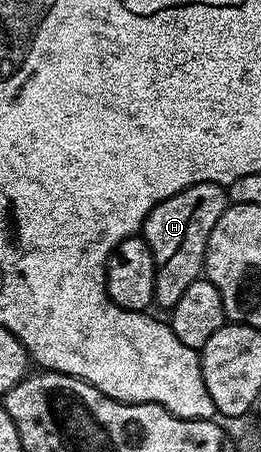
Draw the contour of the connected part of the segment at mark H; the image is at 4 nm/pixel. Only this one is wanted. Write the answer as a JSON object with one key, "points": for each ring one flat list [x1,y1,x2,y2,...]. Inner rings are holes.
{"points":[[199,182,195,186,187,186,187,190,159,202,159,206,155,206,155,210,151,210,151,214,147,214,143,235,155,258,155,294,153,299,156,307,172,310,175,302,179,302,180,296,183,295,183,290,187,290,187,286,191,286,191,282,195,282,202,275,205,267,205,251,207,250,207,242,211,238,211,230,215,230,215,222,219,222,219,218,223,218,225,209,229,205,226,185,215,182]]}

